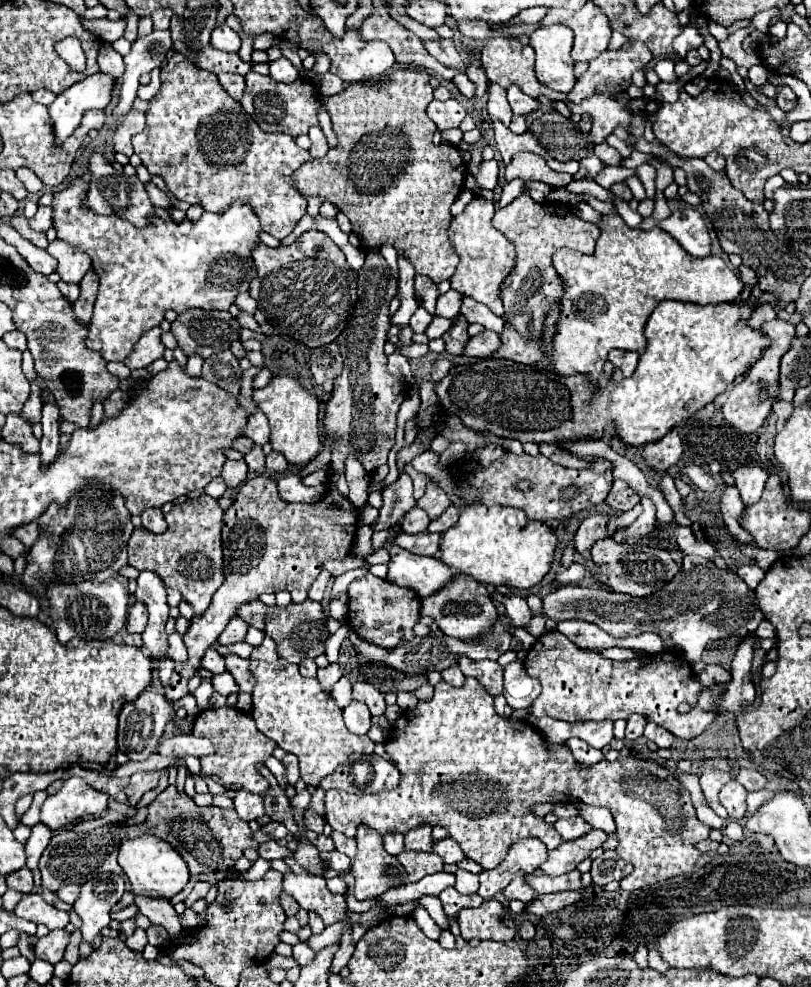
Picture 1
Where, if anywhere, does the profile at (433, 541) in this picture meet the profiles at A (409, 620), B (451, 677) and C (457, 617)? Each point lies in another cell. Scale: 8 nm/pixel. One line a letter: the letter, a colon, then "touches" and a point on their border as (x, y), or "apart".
A: apart
B: apart
C: apart

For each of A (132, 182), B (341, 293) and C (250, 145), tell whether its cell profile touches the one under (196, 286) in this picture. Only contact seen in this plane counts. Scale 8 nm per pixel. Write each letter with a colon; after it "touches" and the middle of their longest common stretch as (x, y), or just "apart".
A: touches (122, 218)
B: touches (254, 264)
C: touches (239, 201)

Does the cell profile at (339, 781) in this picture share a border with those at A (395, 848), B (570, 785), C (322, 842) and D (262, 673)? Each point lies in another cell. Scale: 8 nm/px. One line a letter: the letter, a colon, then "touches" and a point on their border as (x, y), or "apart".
A: apart
B: touches (371, 793)
C: apart
D: touches (345, 762)

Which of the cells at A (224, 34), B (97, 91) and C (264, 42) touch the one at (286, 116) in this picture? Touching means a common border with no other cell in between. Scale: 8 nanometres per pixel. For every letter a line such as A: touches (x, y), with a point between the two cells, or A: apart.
A: apart
B: apart
C: apart

